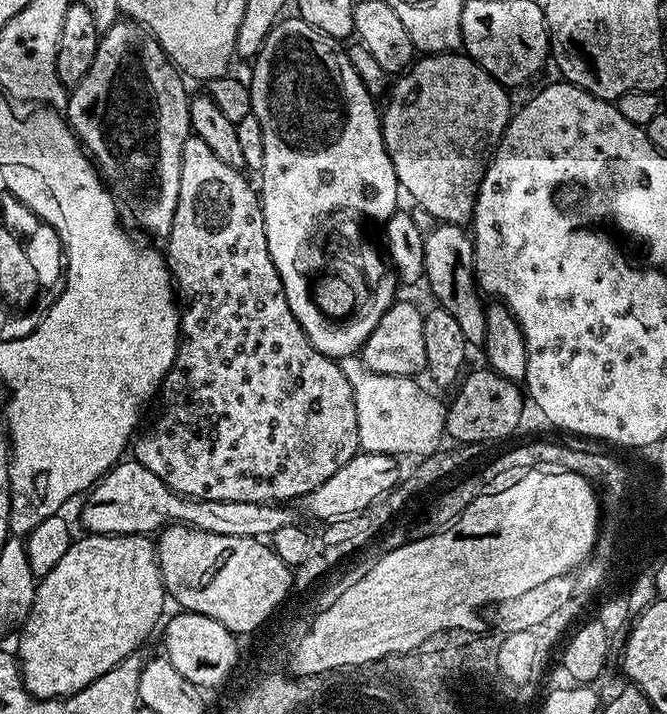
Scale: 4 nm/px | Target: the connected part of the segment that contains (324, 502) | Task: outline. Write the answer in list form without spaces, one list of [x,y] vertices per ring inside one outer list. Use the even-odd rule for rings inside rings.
[[[373,452],[357,453],[333,477],[328,478],[320,486],[303,496],[300,502],[303,513],[320,519],[320,522],[330,522],[365,509],[366,506],[372,504],[380,496],[387,495],[399,484],[402,475],[400,476],[398,464],[399,461],[393,456]]]

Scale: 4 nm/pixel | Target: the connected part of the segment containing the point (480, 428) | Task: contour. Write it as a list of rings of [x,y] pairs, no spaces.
[[[482,368],[472,373],[469,371],[457,387],[457,394],[446,410],[445,433],[456,439],[457,443],[479,443],[486,444],[488,440],[498,440],[510,435],[520,424],[524,412],[526,400],[521,387],[512,380],[498,375],[489,368]]]

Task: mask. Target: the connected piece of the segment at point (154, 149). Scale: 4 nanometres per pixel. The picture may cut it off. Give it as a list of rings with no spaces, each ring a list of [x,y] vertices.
[[[121,18],[117,20],[114,26],[110,26],[110,30],[106,30],[101,35],[98,42],[98,50],[94,54],[94,62],[90,66],[90,74],[86,74],[86,78],[82,78],[82,82],[78,82],[78,86],[71,89],[70,95],[67,97],[66,119],[68,127],[76,135],[77,140],[84,145],[84,151],[92,157],[92,162],[95,164],[97,172],[100,173],[108,191],[112,193],[113,200],[119,205],[119,215],[127,223],[129,220],[130,223],[137,224],[142,231],[149,232],[152,236],[160,236],[160,238],[168,237],[170,230],[174,226],[174,210],[178,206],[178,182],[180,181],[180,167],[182,166],[182,146],[186,142],[188,135],[190,135],[192,127],[190,114],[188,113],[190,92],[184,89],[184,83],[186,83],[185,77],[180,69],[173,64],[172,59],[164,53],[162,46],[157,42],[156,36],[152,31],[145,28],[137,20]]]

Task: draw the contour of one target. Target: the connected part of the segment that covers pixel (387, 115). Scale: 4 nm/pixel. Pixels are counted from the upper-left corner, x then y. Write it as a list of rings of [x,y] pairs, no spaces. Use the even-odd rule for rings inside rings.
[[[428,54],[423,58],[417,59],[403,74],[395,77],[396,85],[391,85],[387,93],[386,101],[388,105],[383,105],[382,115],[380,118],[380,129],[384,135],[384,145],[390,156],[390,162],[394,166],[397,185],[409,192],[411,199],[428,210],[434,216],[436,221],[442,224],[459,224],[467,225],[472,218],[474,202],[476,201],[476,187],[480,184],[480,179],[484,177],[485,167],[490,159],[490,153],[499,144],[500,139],[504,136],[504,131],[508,125],[510,117],[513,115],[514,107],[508,101],[509,89],[500,84],[487,72],[479,66],[467,54]]]

